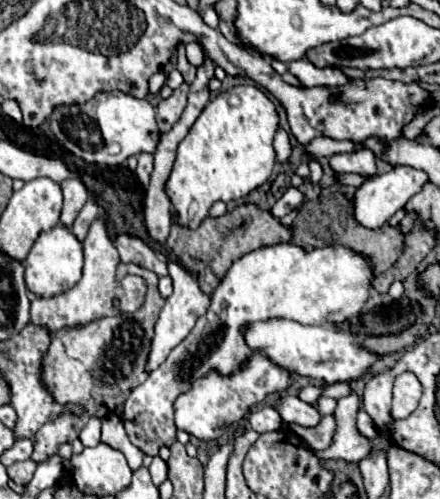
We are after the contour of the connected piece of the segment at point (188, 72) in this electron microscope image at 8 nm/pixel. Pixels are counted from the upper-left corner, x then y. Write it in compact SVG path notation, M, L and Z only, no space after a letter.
M183 45L177 49L177 69L179 69L179 73L183 75L185 83L193 83L193 79L195 79L195 67L187 61L187 57L185 57L185 47L183 47Z

